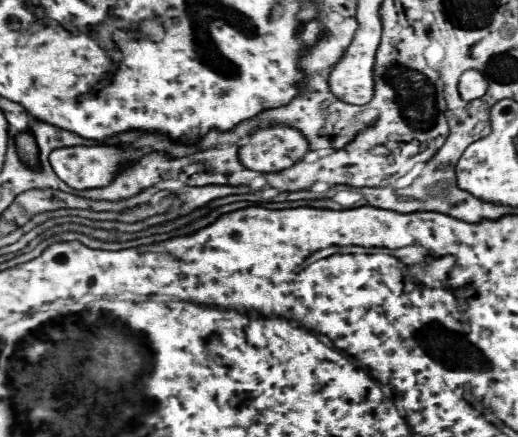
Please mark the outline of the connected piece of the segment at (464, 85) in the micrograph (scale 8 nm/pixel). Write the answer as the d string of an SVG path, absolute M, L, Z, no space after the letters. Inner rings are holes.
M478 70L464 72L458 82L458 92L460 92L462 100L466 100L466 102L482 98L486 92L486 78Z

